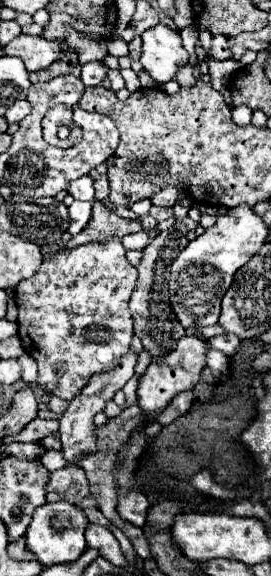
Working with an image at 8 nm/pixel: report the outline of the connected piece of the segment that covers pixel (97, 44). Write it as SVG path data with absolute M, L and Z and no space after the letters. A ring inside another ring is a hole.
M69 30L69 38L67 44L71 46L71 50L77 52L79 62L100 61L108 55L107 40L99 40L99 38L89 38L85 34L79 34L75 30Z

